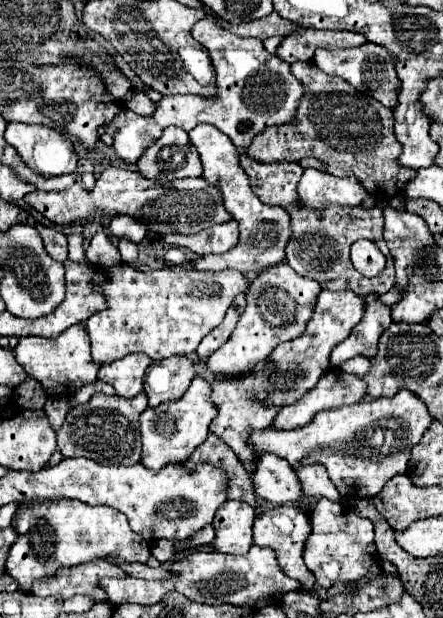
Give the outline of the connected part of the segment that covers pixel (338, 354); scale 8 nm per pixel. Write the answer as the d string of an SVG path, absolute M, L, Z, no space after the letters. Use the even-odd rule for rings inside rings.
M375 294L367 296L367 310L361 322L351 330L349 338L331 352L331 368L339 368L353 356L375 356L383 330L391 324L391 308L383 306Z

